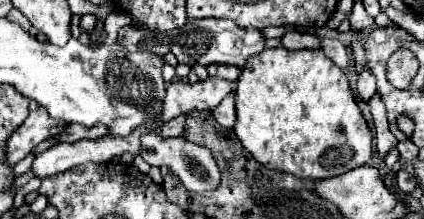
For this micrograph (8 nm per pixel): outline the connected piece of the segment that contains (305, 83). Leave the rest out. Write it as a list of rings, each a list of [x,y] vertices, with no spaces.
[[[278,46],[258,54],[258,58],[250,58],[236,84],[236,114],[234,132],[238,140],[270,170],[322,180],[364,166],[372,156],[374,136],[354,100],[346,74],[322,50],[288,50]]]

